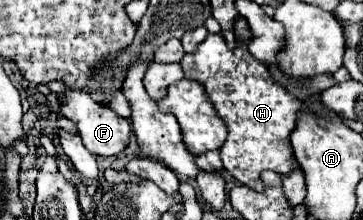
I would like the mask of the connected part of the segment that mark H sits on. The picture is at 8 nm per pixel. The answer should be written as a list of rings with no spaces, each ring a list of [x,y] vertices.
[[[207,35],[195,53],[181,59],[181,69],[187,79],[199,81],[205,87],[213,107],[225,121],[227,141],[219,153],[223,167],[241,185],[263,192],[261,173],[265,169],[277,171],[281,175],[289,175],[291,171],[299,169],[299,163],[293,159],[289,135],[295,127],[301,103],[285,89],[285,85],[271,77],[269,69],[263,67],[263,63],[259,63],[247,51],[247,47],[229,49],[223,35]]]

